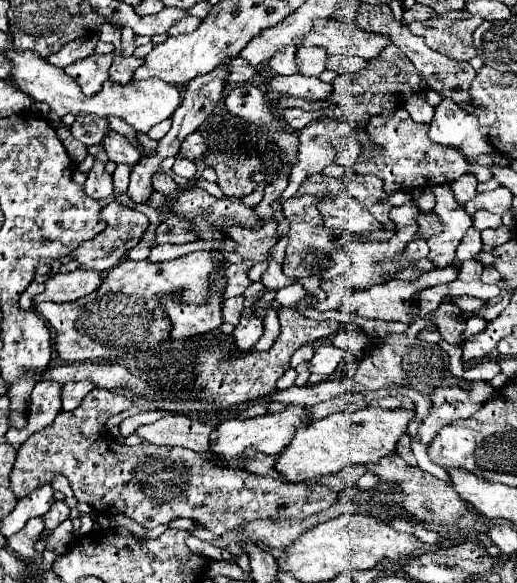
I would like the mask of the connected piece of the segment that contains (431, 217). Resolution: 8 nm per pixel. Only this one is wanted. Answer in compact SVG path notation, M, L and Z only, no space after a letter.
M419 212L417 224L419 224L419 230L415 234L415 240L419 240L419 238L429 240L431 236L435 236L443 230L443 224L435 212Z

